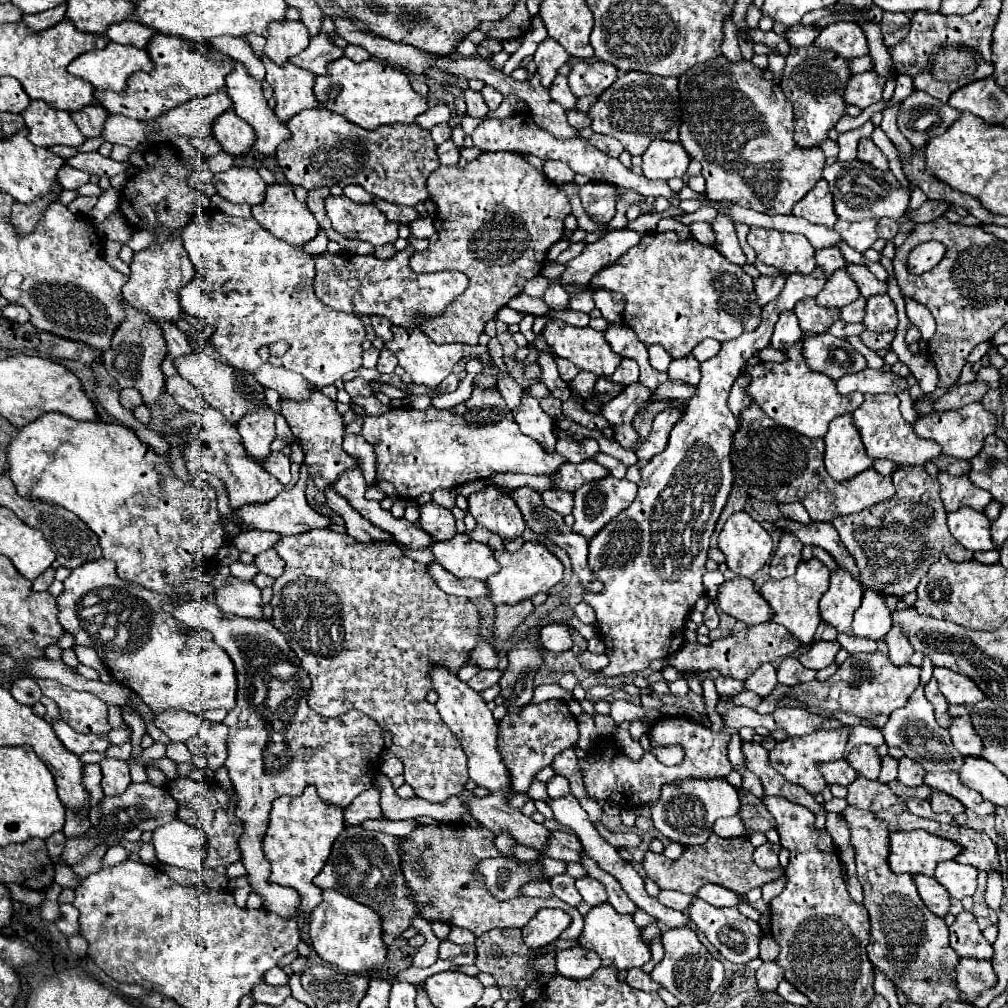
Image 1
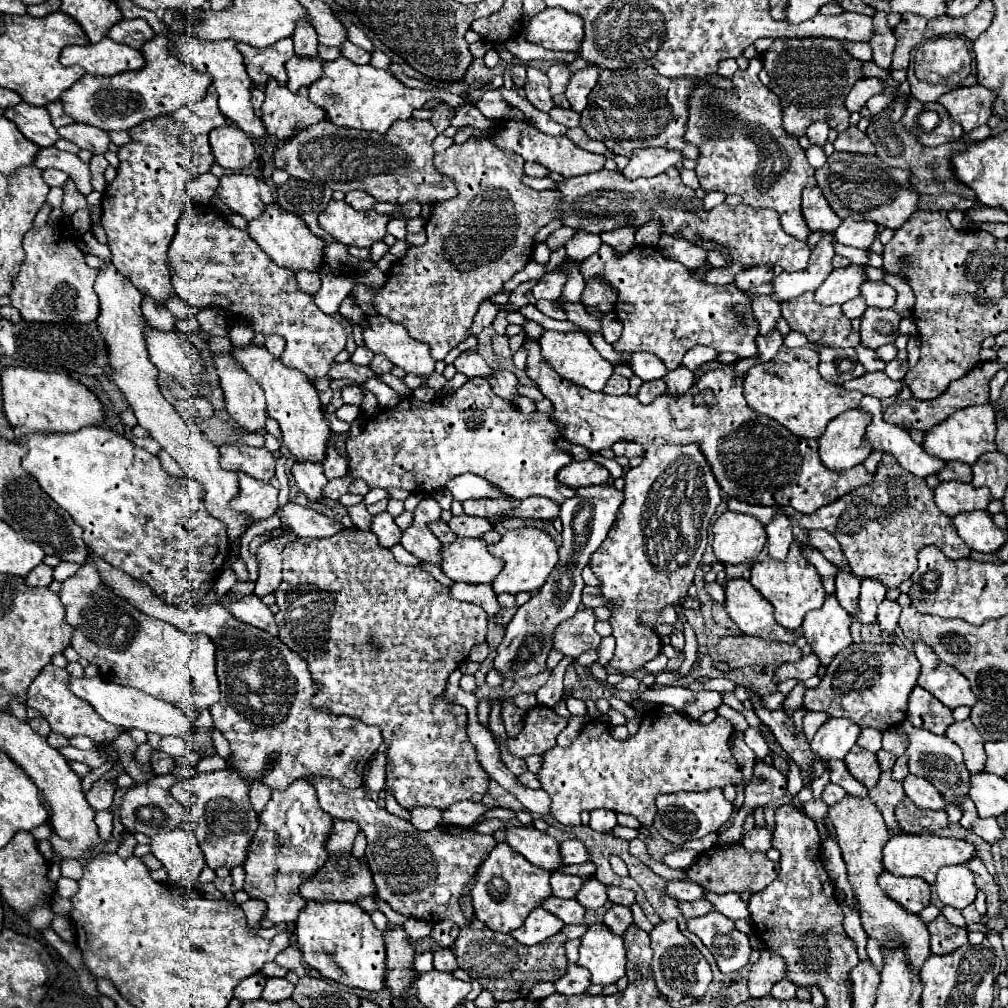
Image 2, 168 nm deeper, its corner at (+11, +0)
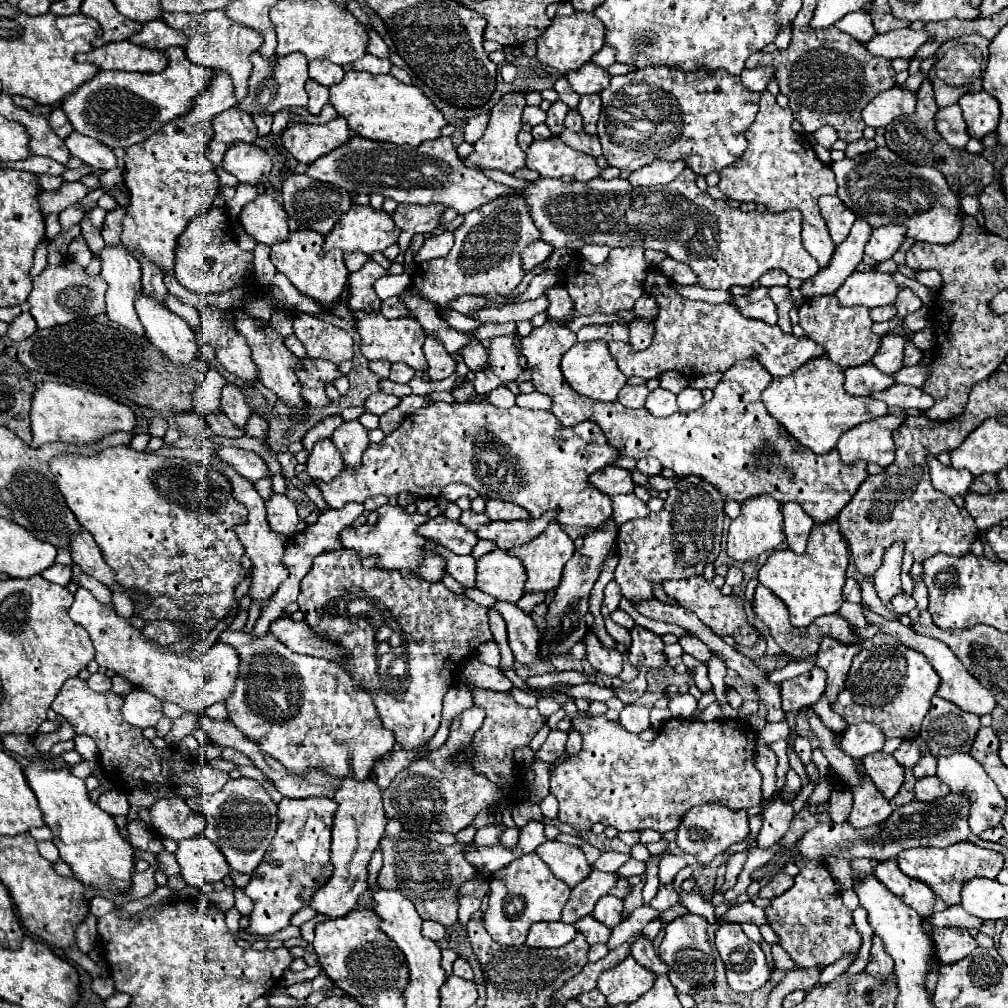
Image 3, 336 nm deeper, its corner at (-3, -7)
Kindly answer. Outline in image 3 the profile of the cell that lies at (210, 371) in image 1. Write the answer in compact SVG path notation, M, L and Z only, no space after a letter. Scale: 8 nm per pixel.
M140 296L140 300L136 300L136 312L140 316L140 322L144 326L144 332L148 336L148 340L162 352L166 354L174 364L188 364L198 356L198 344L196 344L196 336L190 330L190 326L186 324L184 318L180 318L178 314L170 312L164 304L156 304L156 300L152 300L152 296Z

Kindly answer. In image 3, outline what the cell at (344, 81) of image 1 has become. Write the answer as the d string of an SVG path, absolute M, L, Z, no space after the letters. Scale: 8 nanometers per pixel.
M350 70L340 84L330 88L330 102L338 114L346 118L354 132L358 132L362 138L378 142L420 146L426 140L442 136L440 130L448 124L442 112L422 94L422 90L412 84L402 84L392 74L372 76L368 72Z

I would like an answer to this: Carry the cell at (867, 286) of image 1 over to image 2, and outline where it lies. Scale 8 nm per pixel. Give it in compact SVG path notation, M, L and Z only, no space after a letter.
M864 281L860 295L866 301L866 305L882 307L882 309L892 307L896 301L896 291L882 281Z

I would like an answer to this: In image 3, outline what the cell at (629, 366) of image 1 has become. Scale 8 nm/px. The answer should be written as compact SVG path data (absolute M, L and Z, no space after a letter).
M626 384L622 388L622 392L618 394L618 402L622 406L628 406L628 408L640 408L640 406L644 406L646 396L648 396L646 386L630 386L630 384Z

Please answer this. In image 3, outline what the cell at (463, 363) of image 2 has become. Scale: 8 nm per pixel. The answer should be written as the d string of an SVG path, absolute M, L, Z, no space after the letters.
M472 342L468 346L464 346L460 350L462 358L464 358L464 364L472 370L472 372L480 372L480 368L484 368L486 360L488 360L488 354L484 350L484 346L480 342Z

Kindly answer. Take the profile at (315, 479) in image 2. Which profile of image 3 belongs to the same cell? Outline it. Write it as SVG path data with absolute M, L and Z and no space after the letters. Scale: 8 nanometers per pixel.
M324 438L324 440L318 440L314 444L314 450L310 454L310 460L308 460L308 474L312 476L312 480L332 480L338 476L338 472L344 468L344 462L342 462L342 456L340 452L334 448L332 440L330 438Z

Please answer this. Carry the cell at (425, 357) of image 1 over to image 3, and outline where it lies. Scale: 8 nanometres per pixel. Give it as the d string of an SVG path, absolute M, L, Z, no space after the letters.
M354 312L356 318L356 332L360 334L360 352L366 360L390 360L390 362L404 362L414 370L426 370L426 358L422 352L424 344L424 330L416 318L400 318L388 320L382 312Z

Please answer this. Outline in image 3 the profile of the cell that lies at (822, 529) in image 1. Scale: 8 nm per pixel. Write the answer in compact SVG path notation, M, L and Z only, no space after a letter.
M864 608L864 616L866 616L868 622L878 624L880 630L886 632L888 636L894 636L896 640L900 640L906 648L912 648L912 650L916 650L916 652L922 652L922 654L928 658L928 662L932 664L932 668L934 668L934 670L938 672L938 676L942 678L942 684L940 684L940 688L938 688L938 696L940 696L940 698L950 700L950 702L954 702L956 706L960 706L962 710L974 712L974 714L978 714L978 716L990 714L990 712L994 710L994 706L996 706L994 696L964 668L964 664L952 654L950 648L946 648L946 644L942 644L940 640L934 640L934 638L920 636L920 634L914 632L914 628L908 628L908 626L904 626L902 622L890 622L890 620L886 620L886 618L882 618L882 616L876 616L870 608Z

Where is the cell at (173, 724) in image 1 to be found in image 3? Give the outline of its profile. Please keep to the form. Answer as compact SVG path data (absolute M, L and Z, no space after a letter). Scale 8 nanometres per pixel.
M132 690L130 694L124 696L124 706L122 706L122 716L126 722L130 722L136 728L150 728L156 726L158 720L164 716L162 712L162 702L144 692L144 690Z

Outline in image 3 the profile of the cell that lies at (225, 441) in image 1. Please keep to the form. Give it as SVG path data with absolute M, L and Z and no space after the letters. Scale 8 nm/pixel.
M274 494L266 502L266 510L268 510L268 524L274 532L280 532L284 536L296 534L298 516L296 516L296 506L292 500L288 500L284 494Z

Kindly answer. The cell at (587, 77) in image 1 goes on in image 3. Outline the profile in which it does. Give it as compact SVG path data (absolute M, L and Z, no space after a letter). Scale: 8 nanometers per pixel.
M600 94L580 96L578 112L584 118L584 132L596 134L596 122L598 122L598 114L600 114Z

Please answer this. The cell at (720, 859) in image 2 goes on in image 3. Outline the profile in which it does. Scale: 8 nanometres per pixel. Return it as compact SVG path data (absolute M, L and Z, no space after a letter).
M780 872L770 878L770 882L760 890L758 896L760 898L776 898L776 896L784 894L788 888L792 888L792 884L794 884L794 878L788 876L786 872Z

